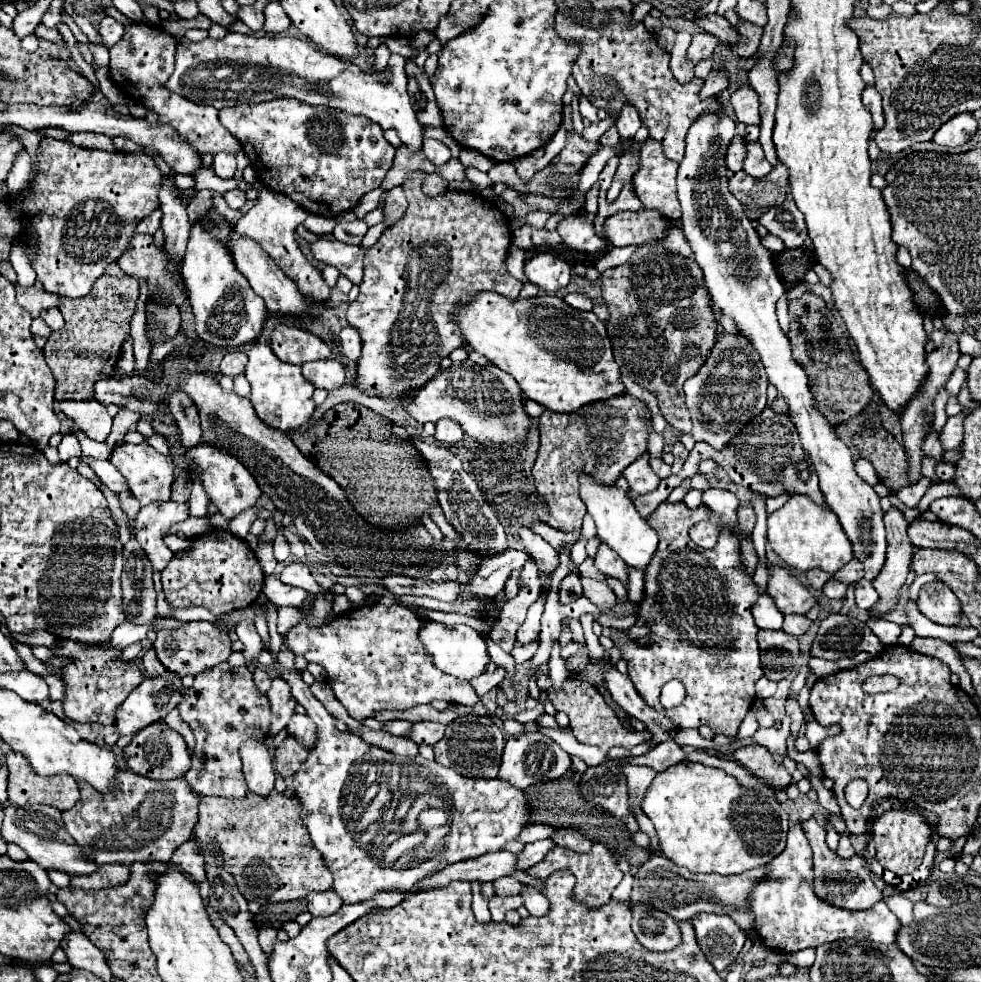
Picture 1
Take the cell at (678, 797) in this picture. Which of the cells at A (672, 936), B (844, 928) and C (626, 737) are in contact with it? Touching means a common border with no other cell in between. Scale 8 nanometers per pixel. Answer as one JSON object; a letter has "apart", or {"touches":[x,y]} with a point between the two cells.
{"A":"apart","B":{"touches":[783,848]},"C":"apart"}

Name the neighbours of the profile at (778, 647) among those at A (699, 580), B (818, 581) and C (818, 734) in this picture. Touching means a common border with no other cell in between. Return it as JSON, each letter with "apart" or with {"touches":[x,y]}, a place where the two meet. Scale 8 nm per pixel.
{"A":{"touches":[759,652]},"B":"apart","C":"apart"}

